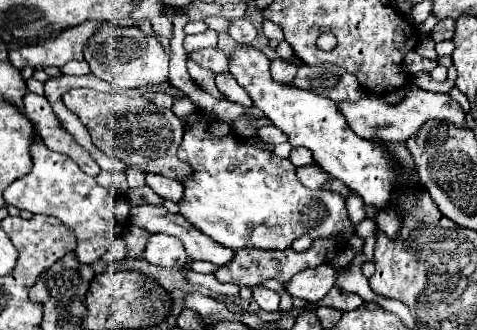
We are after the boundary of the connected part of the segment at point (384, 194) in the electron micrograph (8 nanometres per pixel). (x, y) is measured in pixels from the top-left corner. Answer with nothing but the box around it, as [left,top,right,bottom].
[229,46,399,238]

